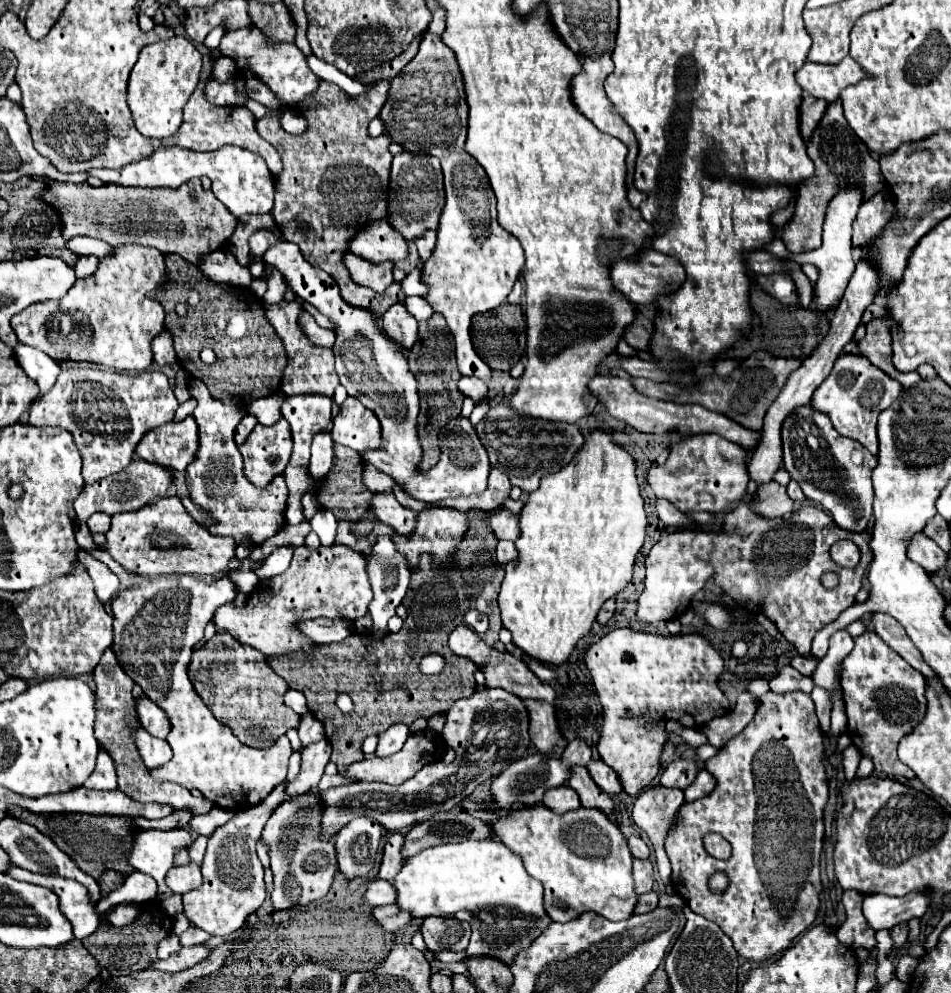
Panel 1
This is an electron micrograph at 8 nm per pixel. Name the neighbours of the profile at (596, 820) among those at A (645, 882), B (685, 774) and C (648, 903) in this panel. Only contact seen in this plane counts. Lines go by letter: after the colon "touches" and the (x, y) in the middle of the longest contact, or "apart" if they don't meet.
A: touches (633, 877)
B: apart
C: touches (636, 904)

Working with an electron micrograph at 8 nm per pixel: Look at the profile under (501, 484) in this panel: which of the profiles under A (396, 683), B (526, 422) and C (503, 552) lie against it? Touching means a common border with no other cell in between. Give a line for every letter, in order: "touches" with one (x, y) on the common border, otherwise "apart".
A: touches (479, 510)
B: touches (504, 474)
C: apart

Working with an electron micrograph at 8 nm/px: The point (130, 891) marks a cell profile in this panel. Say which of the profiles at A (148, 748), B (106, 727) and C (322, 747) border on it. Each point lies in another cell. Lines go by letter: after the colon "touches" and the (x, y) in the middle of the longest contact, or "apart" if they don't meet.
A: apart
B: apart
C: apart

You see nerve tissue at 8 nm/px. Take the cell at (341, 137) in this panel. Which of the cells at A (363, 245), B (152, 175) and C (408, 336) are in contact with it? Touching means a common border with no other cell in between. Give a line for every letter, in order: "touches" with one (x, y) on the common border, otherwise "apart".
A: touches (360, 229)
B: touches (274, 194)
C: touches (389, 308)

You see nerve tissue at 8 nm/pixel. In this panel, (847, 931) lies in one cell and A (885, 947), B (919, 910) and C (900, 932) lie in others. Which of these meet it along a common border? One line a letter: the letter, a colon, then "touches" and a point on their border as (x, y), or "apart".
A: touches (875, 941)
B: touches (864, 915)
C: apart

